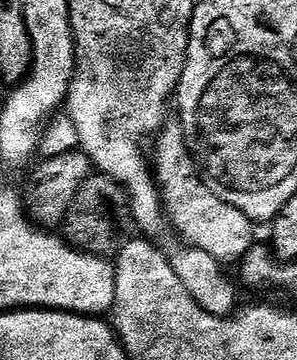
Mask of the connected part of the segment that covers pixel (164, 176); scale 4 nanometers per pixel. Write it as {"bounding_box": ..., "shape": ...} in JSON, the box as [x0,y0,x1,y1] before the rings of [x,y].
{"bounding_box":[155,123,254,263],"shape":[[[169,123],[162,128],[155,138],[157,144],[157,161],[155,157],[155,176],[157,188],[161,191],[161,203],[165,206],[165,216],[172,232],[178,233],[180,240],[192,249],[207,251],[207,255],[222,263],[240,262],[248,249],[253,248],[254,222],[249,220],[239,207],[231,207],[231,203],[223,203],[219,195],[211,195],[211,191],[203,183],[197,162],[189,146],[185,144],[185,132],[180,124]]]}

